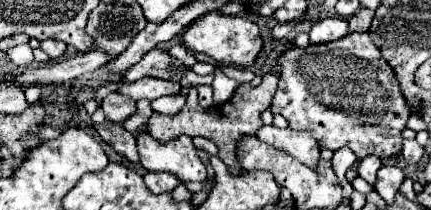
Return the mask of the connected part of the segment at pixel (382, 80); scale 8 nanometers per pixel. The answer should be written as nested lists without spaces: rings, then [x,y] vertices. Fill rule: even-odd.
[[[364,31],[364,33],[348,33],[346,37],[342,37],[342,39],[336,39],[336,41],[330,41],[330,43],[320,43],[320,45],[308,45],[308,47],[296,47],[296,45],[292,45],[290,49],[286,49],[286,51],[282,51],[280,53],[280,57],[276,59],[276,67],[272,67],[272,69],[278,69],[278,77],[280,77],[280,81],[278,81],[278,91],[276,91],[276,95],[274,95],[274,99],[272,99],[272,105],[270,105],[270,111],[272,113],[280,113],[282,117],[286,117],[286,121],[290,123],[290,127],[292,129],[298,129],[298,131],[310,131],[312,133],[312,137],[320,143],[320,147],[328,147],[328,149],[342,149],[342,147],[348,147],[348,149],[352,149],[356,155],[358,155],[358,159],[364,159],[364,157],[368,157],[368,155],[378,155],[380,159],[384,159],[384,157],[390,157],[390,155],[396,155],[396,153],[400,153],[400,147],[402,147],[402,129],[406,127],[406,121],[404,121],[404,113],[406,113],[406,119],[410,117],[410,107],[408,105],[404,105],[404,95],[402,95],[402,91],[400,91],[400,83],[398,83],[398,79],[396,79],[396,75],[394,75],[394,69],[386,63],[386,59],[380,55],[380,49],[372,43],[372,37],[370,37],[370,33],[368,31]]]

